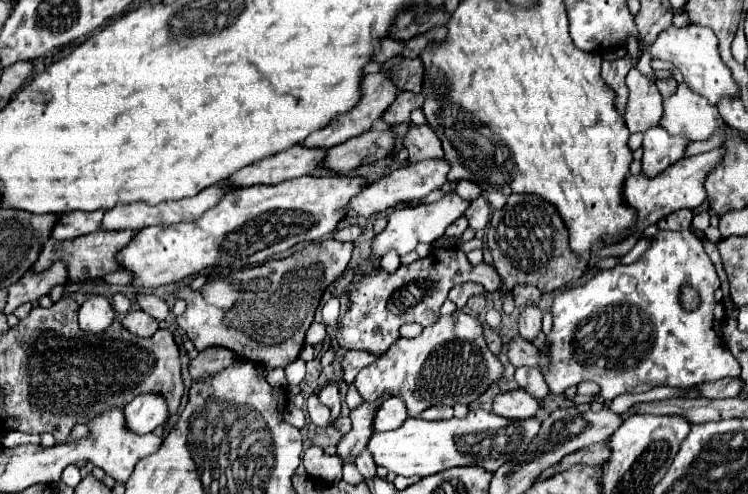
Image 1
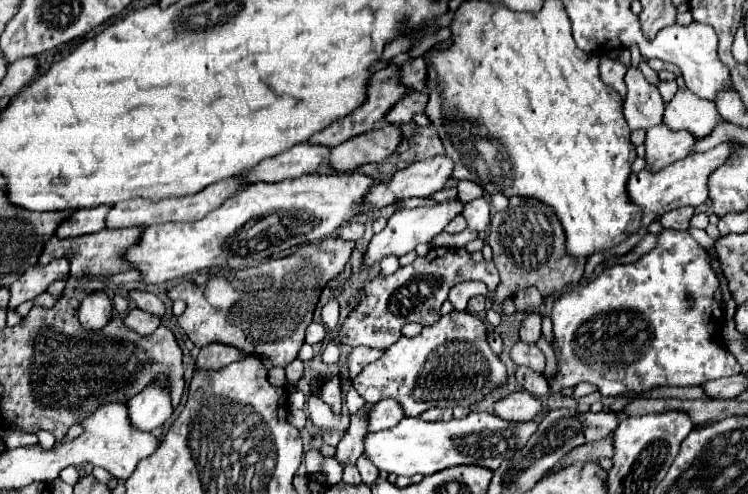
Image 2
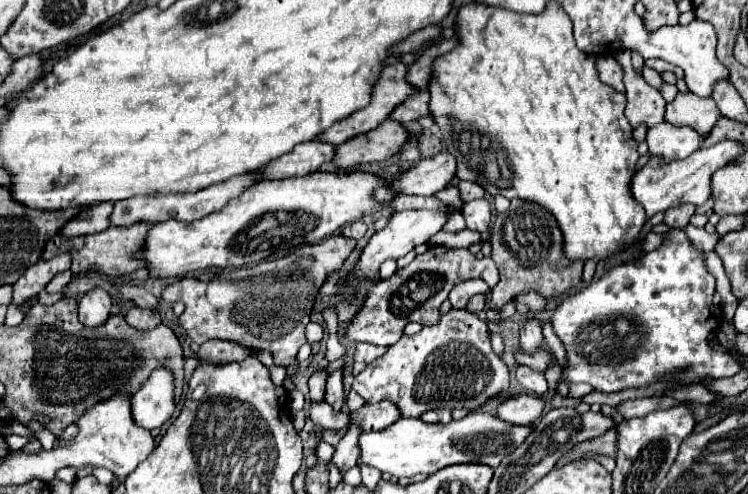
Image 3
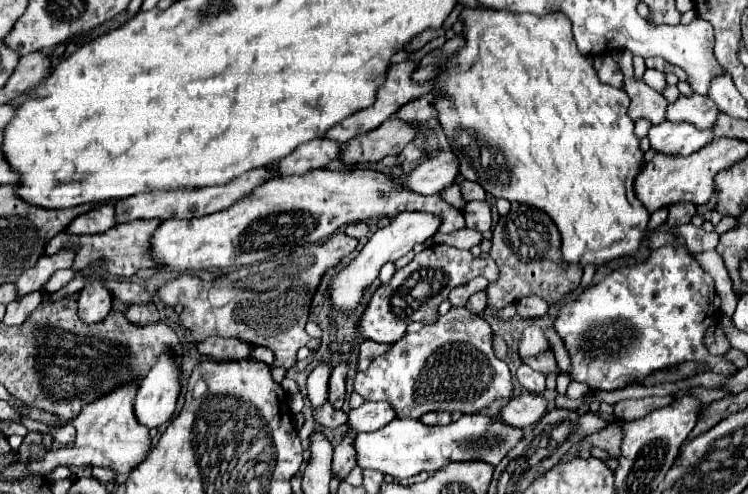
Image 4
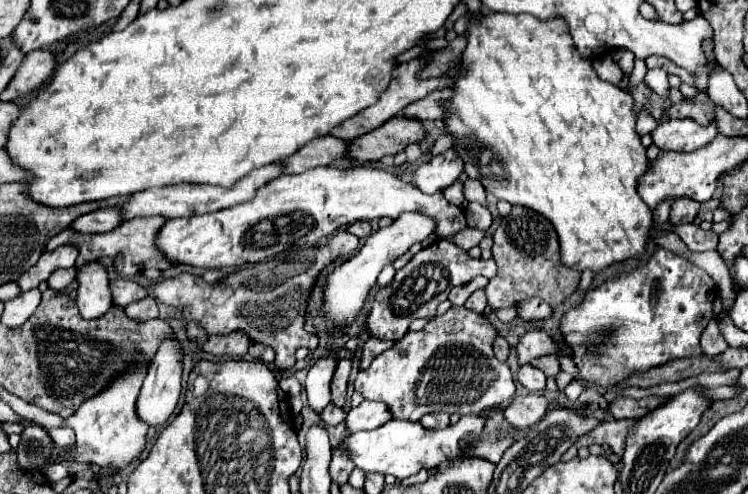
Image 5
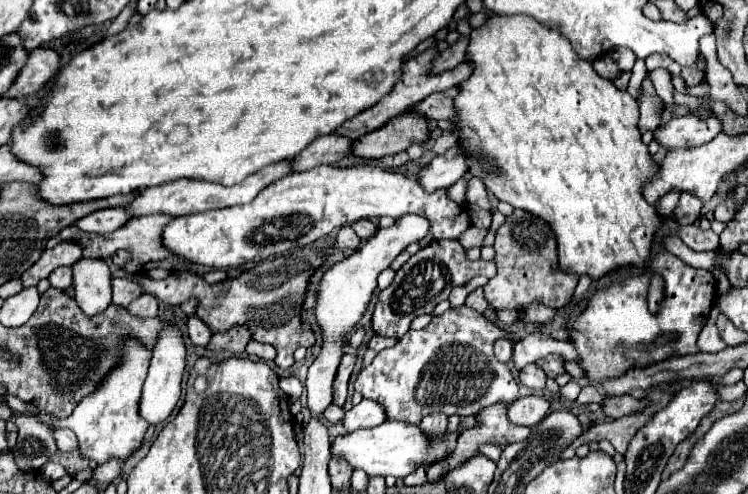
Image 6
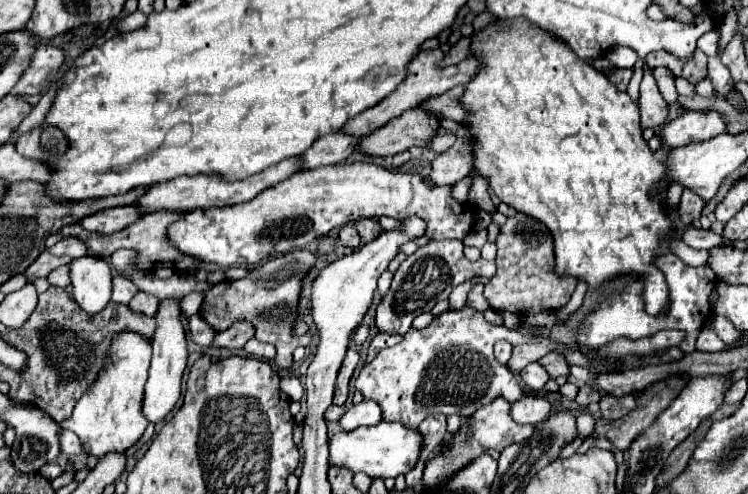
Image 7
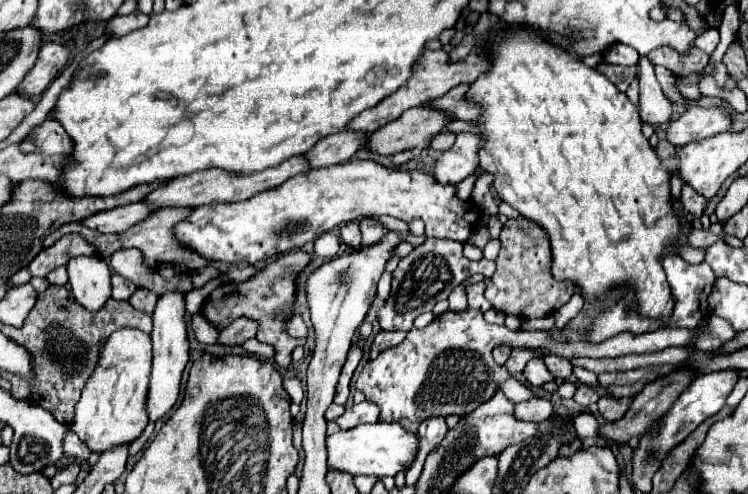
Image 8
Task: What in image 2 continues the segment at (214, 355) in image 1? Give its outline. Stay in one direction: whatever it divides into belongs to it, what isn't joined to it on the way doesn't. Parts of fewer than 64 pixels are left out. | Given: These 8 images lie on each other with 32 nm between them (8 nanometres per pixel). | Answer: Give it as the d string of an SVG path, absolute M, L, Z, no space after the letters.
M212 342L210 346L202 346L198 356L196 356L196 370L200 368L210 368L218 370L228 366L230 362L246 358L244 350L238 350L236 346L224 346L220 342Z

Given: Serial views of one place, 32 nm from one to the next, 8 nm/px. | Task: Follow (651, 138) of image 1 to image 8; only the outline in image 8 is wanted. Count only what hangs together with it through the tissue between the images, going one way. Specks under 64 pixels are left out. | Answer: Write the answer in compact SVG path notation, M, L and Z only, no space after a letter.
M692 106L676 122L670 124L668 140L674 146L684 146L726 132L730 128L732 128L730 110L726 110L724 106L712 106L712 108Z

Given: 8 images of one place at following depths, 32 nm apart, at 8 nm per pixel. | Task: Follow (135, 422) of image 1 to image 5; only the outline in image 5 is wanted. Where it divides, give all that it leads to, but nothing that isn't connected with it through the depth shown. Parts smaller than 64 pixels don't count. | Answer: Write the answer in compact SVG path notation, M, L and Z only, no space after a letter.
M164 338L150 362L150 368L148 368L148 374L146 374L146 380L142 384L142 390L140 390L140 396L138 396L138 404L136 404L136 410L138 410L138 416L150 424L150 426L158 426L158 424L164 424L170 414L174 412L176 404L178 404L178 398L180 398L180 378L182 378L182 360L184 360L184 350L182 350L182 342L178 338Z

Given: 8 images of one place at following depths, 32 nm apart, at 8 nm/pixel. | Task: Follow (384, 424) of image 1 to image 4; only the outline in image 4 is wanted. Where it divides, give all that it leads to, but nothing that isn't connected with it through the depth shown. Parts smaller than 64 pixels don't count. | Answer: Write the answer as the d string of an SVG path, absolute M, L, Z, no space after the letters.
M364 402L362 406L350 410L348 428L352 432L370 432L386 426L396 414L388 402Z

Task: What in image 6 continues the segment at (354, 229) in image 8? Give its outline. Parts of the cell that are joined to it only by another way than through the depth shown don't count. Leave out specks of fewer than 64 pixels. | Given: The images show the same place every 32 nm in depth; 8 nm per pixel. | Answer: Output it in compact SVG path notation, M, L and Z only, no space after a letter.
M344 226L344 228L338 232L334 246L346 248L346 250L356 250L356 248L360 246L360 238L354 234L352 226Z

